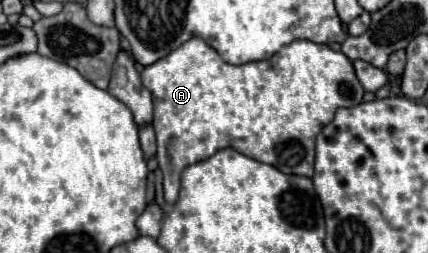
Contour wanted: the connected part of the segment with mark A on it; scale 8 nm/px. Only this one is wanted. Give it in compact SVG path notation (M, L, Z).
M191 38L165 58L145 66L141 70L141 82L153 92L157 162L159 170L163 172L163 192L169 206L173 206L178 199L183 168L213 156L219 150L219 142L221 148L231 146L253 160L271 166L277 164L277 168L285 174L311 178L317 134L333 120L337 108L351 108L363 100L363 86L355 76L353 62L343 52L335 52L327 44L315 44L309 40L295 40L283 46L269 60L233 66L223 62L217 50L213 50L203 38Z

